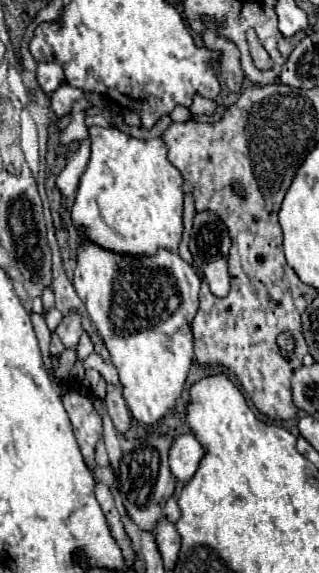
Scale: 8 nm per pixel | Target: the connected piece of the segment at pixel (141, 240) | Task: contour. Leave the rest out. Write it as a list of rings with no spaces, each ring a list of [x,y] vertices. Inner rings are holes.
[[[90,127],[92,155],[80,177],[72,223],[80,237],[112,253],[152,257],[158,249],[178,251],[182,237],[182,175],[168,161],[162,139],[134,139],[118,129]]]

